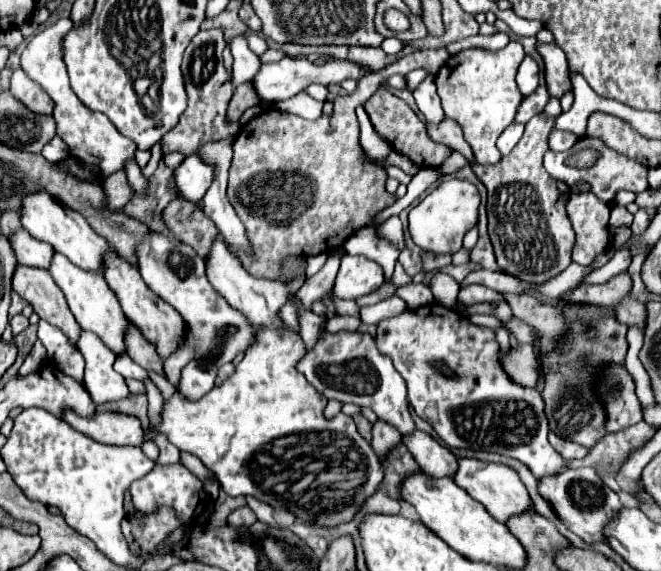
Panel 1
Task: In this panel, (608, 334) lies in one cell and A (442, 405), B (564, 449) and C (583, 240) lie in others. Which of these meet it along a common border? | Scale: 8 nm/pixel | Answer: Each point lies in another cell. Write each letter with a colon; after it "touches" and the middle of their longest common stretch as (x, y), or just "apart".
A: touches (544, 409)
B: touches (568, 439)
C: apart

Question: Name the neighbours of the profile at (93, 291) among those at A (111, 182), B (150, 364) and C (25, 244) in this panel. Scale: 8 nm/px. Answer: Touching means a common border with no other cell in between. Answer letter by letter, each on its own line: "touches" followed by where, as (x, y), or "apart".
A: apart
B: touches (125, 338)
C: touches (51, 261)

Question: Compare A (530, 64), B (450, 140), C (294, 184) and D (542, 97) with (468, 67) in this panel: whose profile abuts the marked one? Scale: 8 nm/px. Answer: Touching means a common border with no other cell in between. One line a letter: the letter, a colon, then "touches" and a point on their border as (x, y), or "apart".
A: touches (515, 78)
B: touches (463, 135)
C: touches (443, 65)
D: touches (518, 108)

